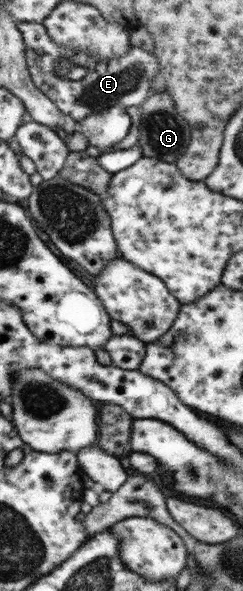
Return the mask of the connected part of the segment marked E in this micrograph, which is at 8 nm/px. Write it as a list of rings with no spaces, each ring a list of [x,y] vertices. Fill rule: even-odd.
[[[18,22],[24,36],[27,65],[33,83],[59,108],[63,114],[70,115],[79,122],[93,113],[107,111],[111,106],[131,107],[143,103],[155,93],[152,89],[154,77],[159,73],[158,61],[154,52],[147,52],[133,46],[125,55],[98,61],[94,55],[76,51],[64,45],[57,45],[47,33],[41,22]],[[66,57],[68,61],[88,69],[83,80],[70,80],[54,73],[56,63]]]

